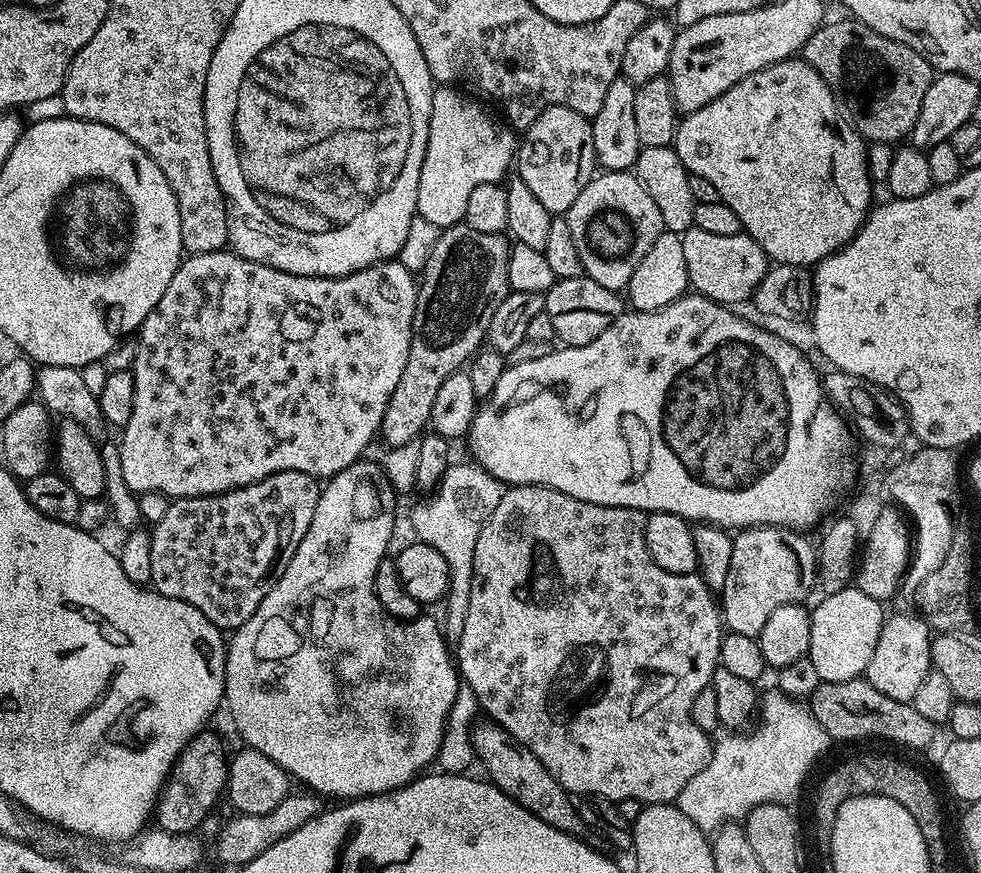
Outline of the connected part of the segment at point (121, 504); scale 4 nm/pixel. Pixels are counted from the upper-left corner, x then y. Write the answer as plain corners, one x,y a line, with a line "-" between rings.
40,366
36,368
36,390
35,395
39,403
43,404
53,417
64,420
74,420
86,430
92,440
99,442
100,457
104,470
104,491
110,505
110,516
125,533
134,532
141,527
140,502
137,493
130,490
128,477
122,470
122,458
119,447
108,440
104,440
110,433
110,425
104,420
100,409
100,397
97,393
91,392
86,386
86,378
79,368
70,366

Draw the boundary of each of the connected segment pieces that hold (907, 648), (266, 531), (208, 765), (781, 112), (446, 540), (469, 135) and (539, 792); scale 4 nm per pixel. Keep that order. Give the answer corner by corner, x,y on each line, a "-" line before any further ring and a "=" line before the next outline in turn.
897,611
889,615
882,626
882,634
878,634
878,646
874,646
874,654
870,658
870,666
866,678
874,690
886,694
886,698
894,698
898,702
910,702
918,691
918,685
925,680
926,674
933,671
932,637
933,629
928,629
929,622
923,615
=
279,472
262,478
257,484
235,488
229,492
221,492
219,496
188,496
184,500
173,499
170,510
166,510
162,522
158,522
151,529
151,587
162,596
169,596
179,603
189,604
193,610
200,613
203,619
214,622
216,628
235,630
242,627
250,618
250,614
254,614
258,610
258,606
262,606
262,598
266,598
266,594
270,594
274,582
278,582
278,578
282,578
282,570
286,570
286,566
290,566
290,558
294,558
294,554
298,550
298,542
302,542
306,530
310,530
310,518
314,518
314,506
318,506
320,490
321,485
311,476
301,472
=
211,730
198,733
182,750
172,774
168,777
156,802
155,823
164,832
195,833
196,827
216,808
228,786
230,752
224,749
220,736
=
803,58
783,60
777,64
766,66
754,74
742,78
742,82
730,86
730,90
726,90
726,94
722,94
718,98
714,98
714,102
702,106
702,110
687,113
677,123
674,147
678,158
682,158
684,169
689,174
702,175
718,190
722,203
730,206
730,210
734,210
734,214
738,214
741,229
755,238
758,246
762,246
762,250
768,255
769,261
778,264
815,266
821,260
825,260
827,256
834,255
835,252
845,248
855,238
858,230
867,220
868,213
874,204
874,199
872,200
874,181
868,175
866,141
852,125
851,119
846,115
840,101
830,90
830,86
826,86
824,79
=
466,461
462,464
456,464
456,462
451,463
447,470
443,474
443,478
440,479
439,486
433,491
433,496
429,501
424,500
422,501
412,512
412,524
414,526
415,532
418,534
417,539
424,544
432,545
447,562
447,569
450,570
450,582
448,583
448,592
444,599
444,620
441,621
441,632
444,635
444,640
447,642
448,646
450,648
456,647
458,642
462,638
462,631
463,627
466,626
466,617
467,617
467,611
469,610
470,606
470,590
473,588
473,558
474,558
474,547
475,543
478,540
479,534
481,534
482,526
486,524
486,522
489,520
490,515
494,514
495,507
498,506
499,499
502,498
502,494
505,490
505,485
501,483
500,480
494,478
492,474
490,474
485,468
481,467
479,464
475,462
469,462
=
452,86
437,87
432,93
431,122
428,131
427,152
423,158
422,173
419,175
417,215
429,219
441,229
461,223
465,216
467,199
475,186
484,182
499,183
515,157
516,137
513,129
503,121
496,122
490,113
478,103
462,96
=
487,718
481,720
481,724
472,724
472,745
476,751
475,759
484,767
483,775
496,784
498,790
514,798
514,802
530,810
530,814
542,818
542,822
571,836
583,837
586,832
583,818
577,805
568,801
571,800
569,793
564,791
554,774
550,774
550,770
546,770
546,766
542,766
542,762
538,762
538,758
534,758
534,754
530,754
530,750
526,750
526,746
515,740
501,724

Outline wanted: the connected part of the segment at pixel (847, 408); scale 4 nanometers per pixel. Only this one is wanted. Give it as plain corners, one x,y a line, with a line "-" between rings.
828,370
828,373
825,371
822,383
828,399
836,405
849,425
854,426
855,435
859,439
861,436
866,443
873,444
873,449
899,449
903,440
910,434
908,409
888,389
839,370

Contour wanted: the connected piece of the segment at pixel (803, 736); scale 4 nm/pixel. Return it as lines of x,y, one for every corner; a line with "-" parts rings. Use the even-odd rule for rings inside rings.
779,690
771,691
759,697
758,723
755,727
743,734
724,734
728,736
722,737
720,741
717,739
708,765
698,770
698,774
694,774
694,778
690,778
686,786
682,786
682,794
678,794
674,802
682,810
682,814
686,814
686,818
690,818
690,822
694,822
694,826
698,826
706,834
715,833
726,824
743,821
760,804
791,805
792,799
799,794
808,771
830,745
830,737
818,718
814,718
807,703
794,700

